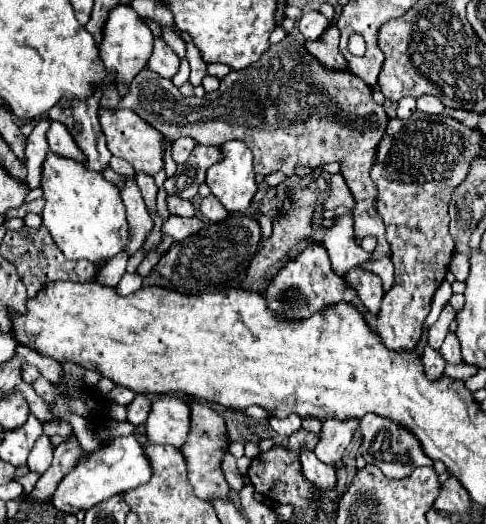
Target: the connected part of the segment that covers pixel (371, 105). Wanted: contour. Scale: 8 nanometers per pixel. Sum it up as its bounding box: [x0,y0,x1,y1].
[118,36,388,242]

